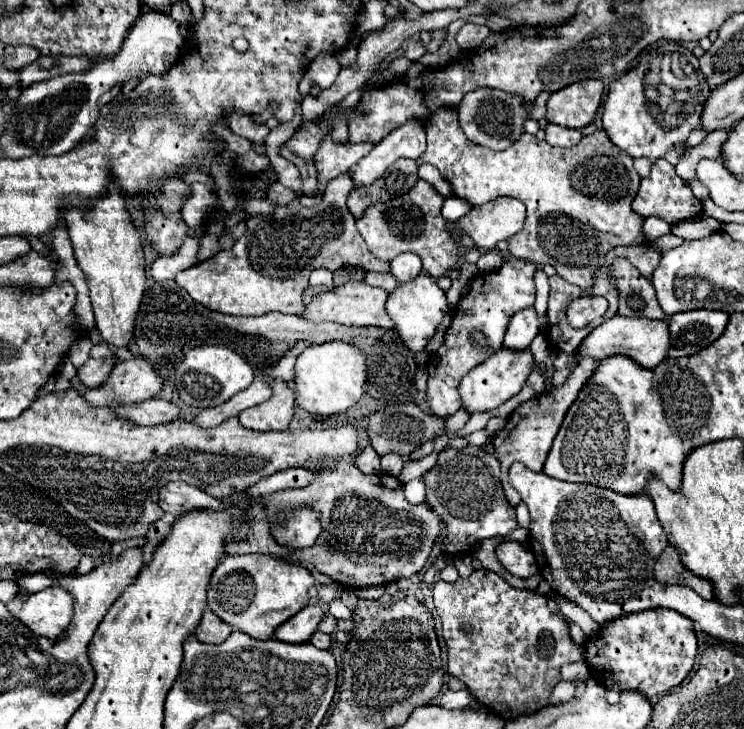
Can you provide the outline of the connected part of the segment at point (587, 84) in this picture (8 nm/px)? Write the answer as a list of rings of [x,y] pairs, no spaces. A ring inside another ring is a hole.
[[[598,79],[580,81],[576,85],[568,85],[568,89],[560,89],[560,93],[552,93],[546,103],[548,123],[568,129],[582,129],[590,125],[602,103],[602,93],[604,85]]]

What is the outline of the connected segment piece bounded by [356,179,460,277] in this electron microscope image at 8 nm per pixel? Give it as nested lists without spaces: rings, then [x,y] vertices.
[[[418,179],[418,183],[398,199],[392,199],[388,203],[372,205],[368,213],[364,213],[362,219],[358,219],[358,231],[362,239],[366,241],[368,249],[382,261],[392,261],[396,255],[404,251],[412,251],[422,259],[424,271],[430,277],[442,277],[450,269],[458,265],[458,243],[452,239],[448,223],[444,221],[440,209],[442,209],[444,197],[424,179]]]

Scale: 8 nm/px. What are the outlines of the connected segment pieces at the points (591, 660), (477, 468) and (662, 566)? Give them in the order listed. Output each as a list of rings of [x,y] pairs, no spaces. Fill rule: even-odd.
[[[648,609],[644,613],[628,613],[624,617],[616,617],[608,621],[608,625],[600,627],[600,631],[590,637],[584,645],[584,659],[594,671],[594,679],[612,691],[640,691],[642,695],[662,695],[672,687],[680,685],[686,675],[692,671],[696,659],[696,632],[693,621],[688,617],[672,611],[672,609]],[[624,631],[632,631],[632,635],[624,635]]]
[[[474,445],[464,449],[446,447],[440,451],[436,465],[422,477],[426,485],[426,503],[446,525],[442,551],[448,557],[472,553],[474,545],[480,541],[508,535],[518,527],[514,507],[508,503],[500,483],[500,463],[484,449],[486,447]]]
[[[668,545],[660,557],[656,559],[654,565],[654,577],[658,583],[668,583],[668,585],[686,585],[690,589],[694,589],[700,597],[704,599],[712,599],[712,587],[708,581],[698,579],[696,575],[688,573],[688,569],[684,569],[680,565],[680,557],[676,553],[676,549],[672,545]]]

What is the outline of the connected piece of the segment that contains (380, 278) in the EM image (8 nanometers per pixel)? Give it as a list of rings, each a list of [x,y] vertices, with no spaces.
[[[368,273],[366,275],[366,283],[374,285],[374,287],[382,287],[388,293],[392,293],[392,289],[396,289],[396,279],[390,273]]]

